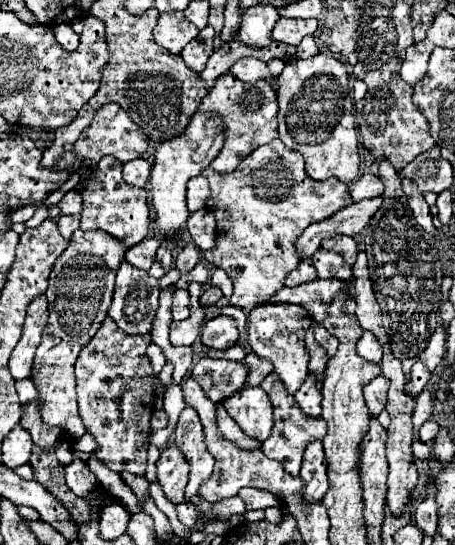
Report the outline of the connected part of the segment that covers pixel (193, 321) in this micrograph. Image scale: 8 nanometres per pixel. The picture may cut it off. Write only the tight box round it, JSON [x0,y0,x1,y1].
[170,283,204,345]

